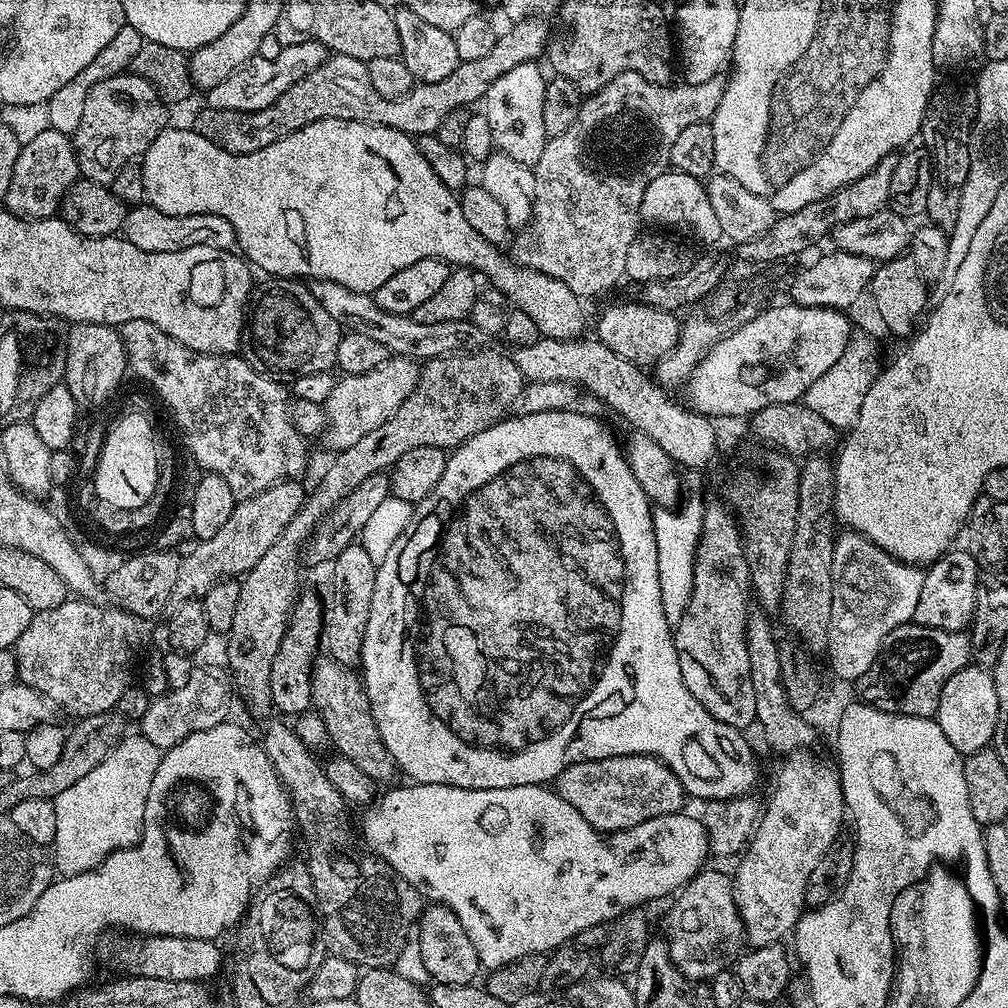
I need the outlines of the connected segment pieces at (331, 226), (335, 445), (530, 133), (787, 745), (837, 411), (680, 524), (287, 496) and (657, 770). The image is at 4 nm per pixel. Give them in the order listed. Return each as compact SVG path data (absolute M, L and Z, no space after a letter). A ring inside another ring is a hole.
M322 118L318 122L310 122L310 126L302 126L302 130L294 130L294 134L286 134L286 138L278 138L278 142L270 142L270 146L262 146L262 150L254 150L254 154L242 154L241 156L231 156L226 150L214 146L202 134L198 134L191 127L172 128L165 127L163 132L150 142L150 146L144 151L140 169L142 170L142 182L144 183L144 195L147 203L154 205L162 214L218 214L234 226L234 234L239 251L245 261L253 269L268 272L272 278L307 278L313 280L329 280L338 282L338 286L346 286L355 292L367 292L374 294L382 282L390 279L390 274L398 270L406 270L406 266L414 266L414 262L422 262L422 258L438 258L444 260L457 268L471 268L473 272L488 279L487 283L496 288L515 311L522 314L530 314L530 319L534 321L534 326L538 326L541 337L558 338L559 340L574 340L585 335L584 332L584 308L581 297L566 286L566 282L558 282L558 278L550 278L550 274L542 274L538 270L521 268L515 260L507 255L496 256L497 249L489 246L486 238L474 230L474 226L464 222L462 206L457 193L450 189L430 170L430 162L422 158L418 150L415 139L404 132L394 130L390 126L374 126L366 122L354 122L353 120L343 120L342 118Z
M389 355L378 370L370 370L370 374L341 375L335 381L324 401L324 415L327 420L326 437L333 453L346 450L359 442L370 430L378 430L390 417L410 398L414 386L420 377L421 365L408 356Z
M533 62L514 66L507 74L502 74L494 86L490 86L488 95L482 104L482 113L489 119L495 147L510 154L514 162L535 166L542 158L542 150L548 145L546 125L542 122L542 98L546 76L540 73L539 63Z
M763 611L751 613L746 622L746 652L750 654L750 682L754 682L756 699L756 724L764 731L764 740L779 754L789 754L813 747L816 732L807 724L801 713L795 712L788 704L782 682L782 665L778 663L780 644L772 633L772 624Z
M853 335L848 341L846 350L842 350L842 358L806 390L803 404L810 406L817 414L822 414L826 422L838 430L853 428L858 422L858 414L862 414L862 402L866 402L866 390L874 382L874 378L880 372L882 361L880 361L880 348L876 345L876 340L872 336Z
M696 474L683 477L680 502L674 508L653 507L652 529L658 556L658 586L662 590L662 614L666 614L668 627L675 629L686 614L694 586L694 558L704 525L706 500L700 497L700 480Z
M285 478L280 483L254 494L250 498L239 501L230 514L230 519L222 525L222 530L214 534L214 538L206 538L195 546L189 547L186 554L180 556L178 579L174 581L172 600L194 600L202 598L210 586L225 578L240 578L245 572L278 542L282 530L290 526L290 518L298 514L298 510L306 499L306 488L296 478ZM192 548L192 549L191 549Z
M615 756L578 762L562 770L562 774L556 777L554 790L563 800L570 802L570 806L574 806L574 810L578 810L578 814L590 822L590 826L605 834L630 830L630 826L638 826L638 822L650 822L650 818L679 812L686 801L682 782L678 782L675 774L657 756Z

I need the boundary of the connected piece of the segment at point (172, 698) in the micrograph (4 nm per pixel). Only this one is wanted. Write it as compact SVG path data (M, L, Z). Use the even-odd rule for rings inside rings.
M193 667L186 686L178 686L163 696L149 699L146 714L138 722L139 735L154 742L154 746L167 750L190 738L190 734L198 734L225 723L229 719L228 707L232 704L232 696L234 700L234 685L229 673L220 668Z

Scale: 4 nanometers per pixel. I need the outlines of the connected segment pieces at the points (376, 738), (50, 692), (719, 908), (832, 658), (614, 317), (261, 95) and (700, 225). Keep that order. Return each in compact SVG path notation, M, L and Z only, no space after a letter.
M331 658L317 659L312 665L312 708L322 718L331 747L336 747L333 749L339 755L350 758L350 762L370 774L372 780L392 780L398 776L396 763L382 742L382 734L378 734L364 681L352 672L355 671L349 665Z
M70 598L54 610L35 613L14 645L19 683L33 688L45 701L61 704L72 718L113 711L138 676L137 617L123 610L111 612L92 602L88 598Z
M711 866L705 867L675 893L672 902L662 932L663 939L668 941L670 958L689 982L711 981L741 955L746 944L733 877Z
M844 530L837 535L834 558L832 559L832 605L830 606L830 626L828 627L826 657L828 656L828 664L832 667L832 672L838 679L852 680L852 682L859 681L860 676L866 674L866 670L870 670L870 666L874 666L874 658L878 658L878 654L884 649L885 638L898 626L902 626L912 620L914 606L918 606L918 594L922 594L923 581L924 572L917 565L903 564L901 560L896 560L886 550L882 550L874 542L870 542L870 538L866 538L864 533Z
M639 299L624 300L621 304L612 304L600 316L596 324L595 335L614 354L626 358L631 364L655 366L666 354L670 354L680 338L681 321L677 313L667 312L649 304L640 303Z
M307 40L297 44L285 44L279 49L277 56L257 54L250 62L246 62L230 78L218 82L218 86L207 89L207 107L218 110L238 110L239 112L257 112L274 103L279 96L286 94L298 78L306 78L308 72L321 68L328 61L328 49L322 47L316 40Z
M669 170L658 174L650 186L646 186L646 194L642 194L640 219L645 225L653 224L653 229L663 230L677 237L689 236L704 246L716 246L722 240L722 226L718 226L718 217L710 206L710 198L705 181L699 176L682 174Z

